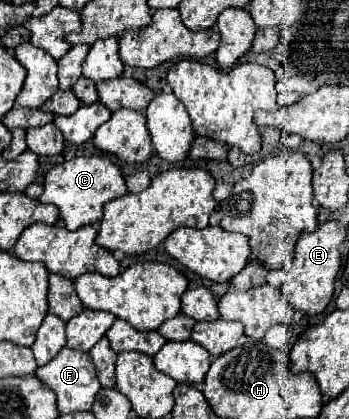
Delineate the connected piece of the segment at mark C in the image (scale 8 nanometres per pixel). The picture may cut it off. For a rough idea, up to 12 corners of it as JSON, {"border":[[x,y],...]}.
{"border":[[107,155],[75,157],[45,175],[39,199],[75,231],[127,193]]}

